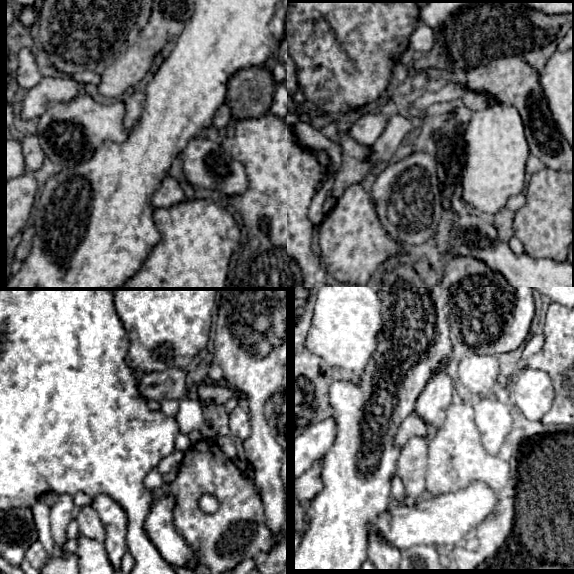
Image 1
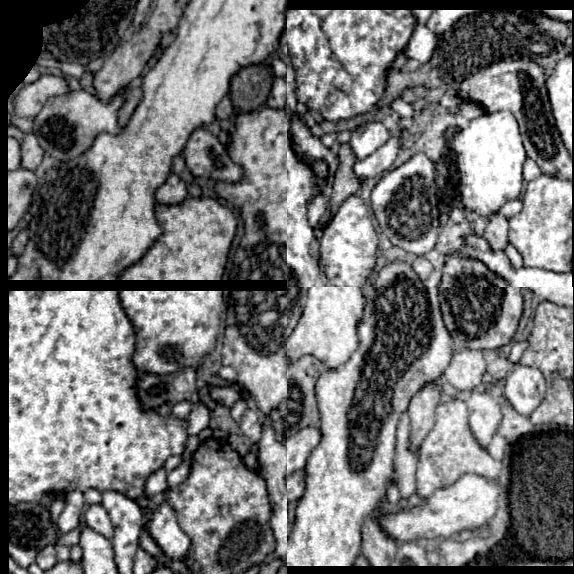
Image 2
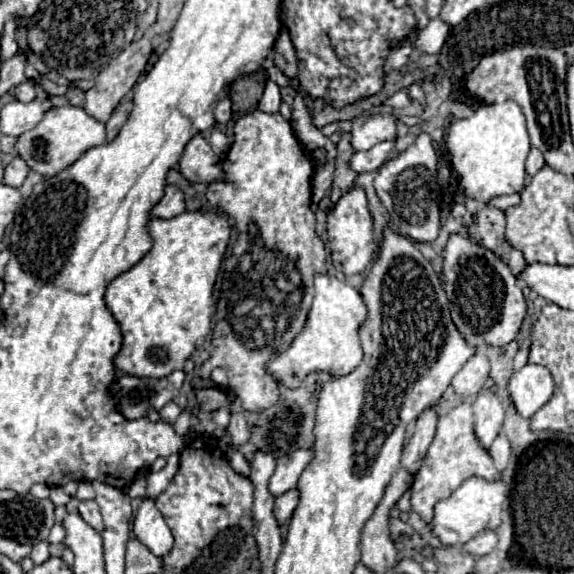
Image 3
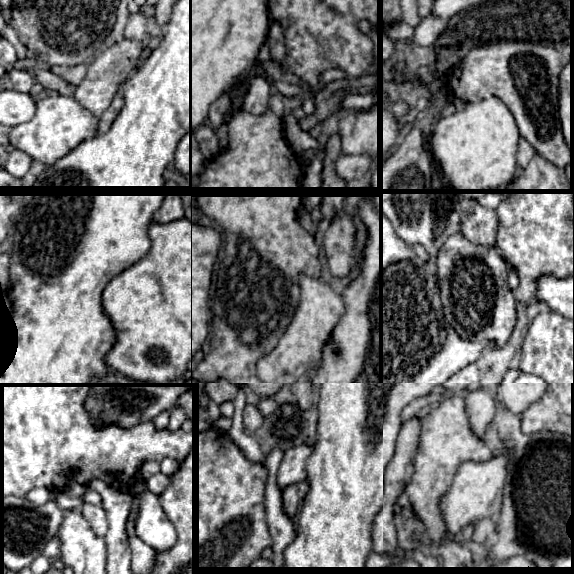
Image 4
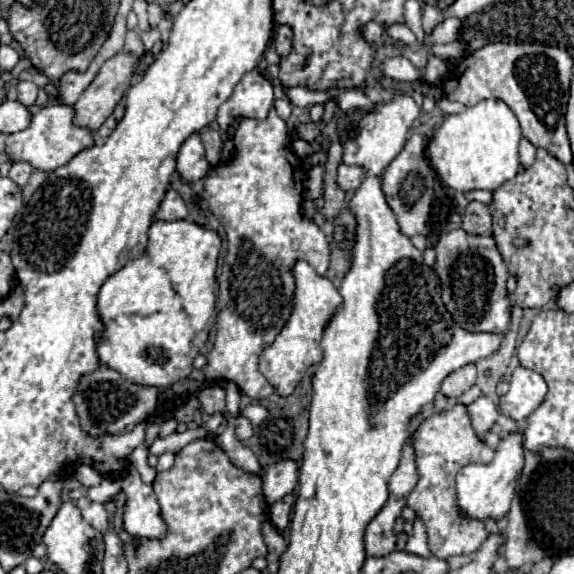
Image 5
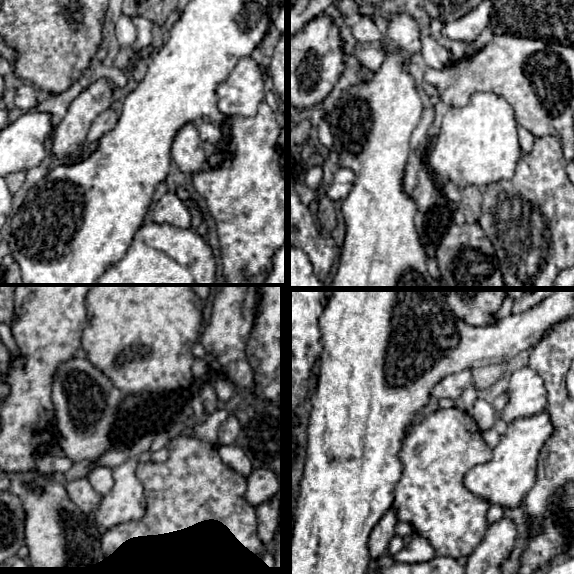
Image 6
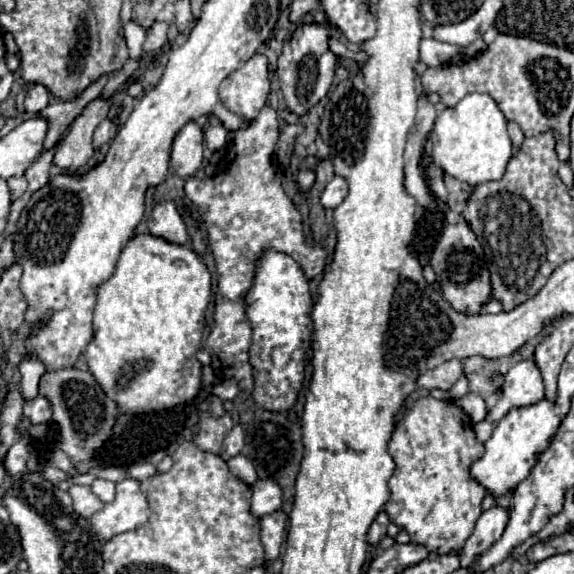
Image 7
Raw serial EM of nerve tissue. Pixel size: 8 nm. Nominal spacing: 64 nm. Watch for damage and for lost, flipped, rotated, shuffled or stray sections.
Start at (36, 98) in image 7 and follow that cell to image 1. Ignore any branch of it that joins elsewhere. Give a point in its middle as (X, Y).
(28, 77)

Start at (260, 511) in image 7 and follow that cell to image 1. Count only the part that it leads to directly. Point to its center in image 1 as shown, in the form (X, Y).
(308, 448)

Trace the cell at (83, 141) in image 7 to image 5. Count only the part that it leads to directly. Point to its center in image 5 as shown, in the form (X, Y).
(99, 100)

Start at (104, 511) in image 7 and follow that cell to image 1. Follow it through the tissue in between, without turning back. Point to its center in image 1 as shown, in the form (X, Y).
(159, 527)

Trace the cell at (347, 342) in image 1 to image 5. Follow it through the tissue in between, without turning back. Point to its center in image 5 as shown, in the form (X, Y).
(284, 363)

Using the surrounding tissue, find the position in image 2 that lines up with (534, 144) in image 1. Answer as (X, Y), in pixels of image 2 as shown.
(534, 151)

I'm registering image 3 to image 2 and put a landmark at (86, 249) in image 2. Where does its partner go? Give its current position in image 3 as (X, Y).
(74, 264)

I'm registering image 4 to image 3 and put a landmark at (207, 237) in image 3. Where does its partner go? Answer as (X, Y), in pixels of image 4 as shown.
(201, 242)

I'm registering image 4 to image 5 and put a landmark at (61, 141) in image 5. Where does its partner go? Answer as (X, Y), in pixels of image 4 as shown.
(58, 135)

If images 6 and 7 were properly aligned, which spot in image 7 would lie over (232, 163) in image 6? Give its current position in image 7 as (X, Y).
(230, 170)

